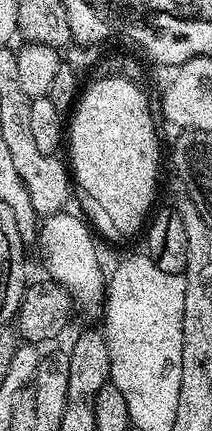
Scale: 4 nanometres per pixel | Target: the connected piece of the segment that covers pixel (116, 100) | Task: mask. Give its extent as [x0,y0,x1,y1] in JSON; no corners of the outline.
[69,76,159,236]

